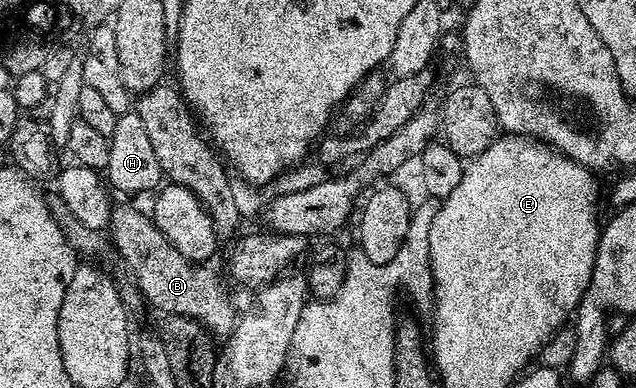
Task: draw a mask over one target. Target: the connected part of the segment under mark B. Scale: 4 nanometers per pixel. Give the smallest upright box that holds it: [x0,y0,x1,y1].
[108,205,236,336]

